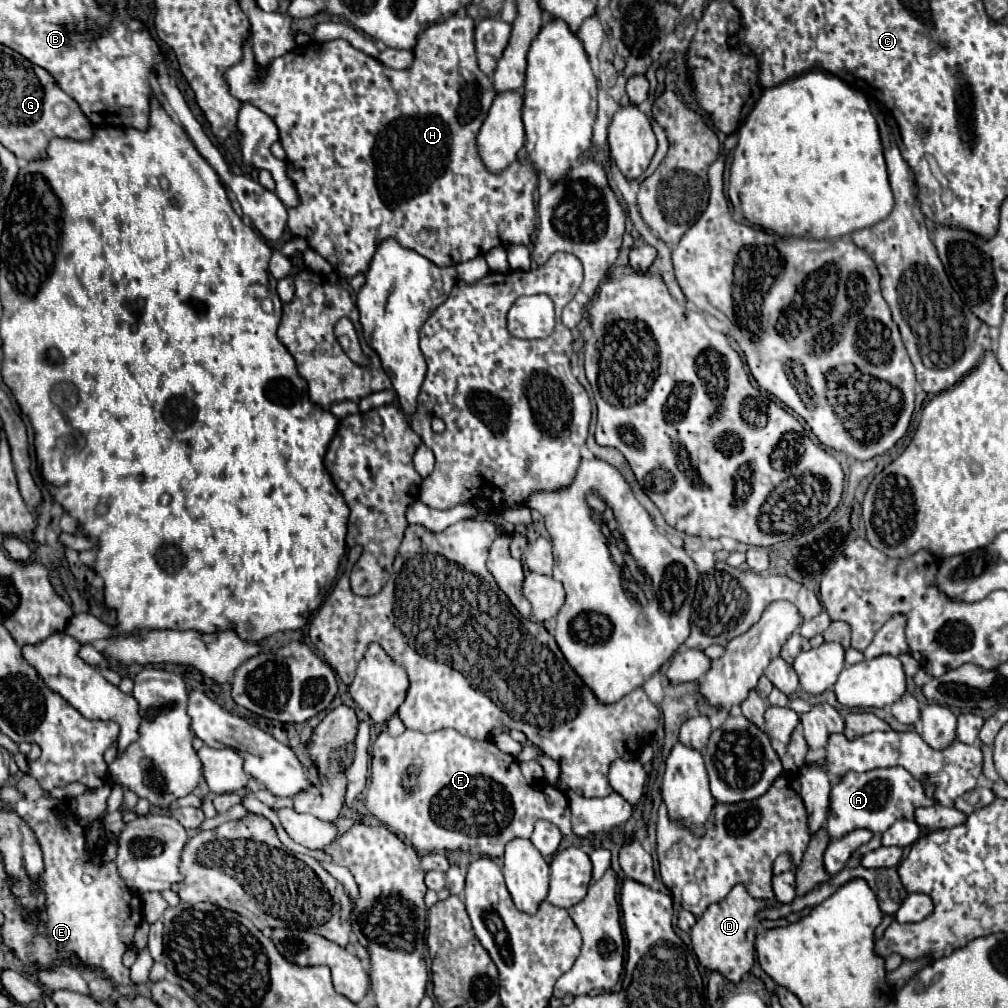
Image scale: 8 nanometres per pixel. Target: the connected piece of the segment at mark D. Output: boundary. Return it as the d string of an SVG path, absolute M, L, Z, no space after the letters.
M742 883L734 885L732 891L726 895L724 901L710 905L692 927L692 947L698 955L700 965L704 965L708 971L718 971L732 983L738 983L752 967L754 963L754 939L756 929L760 925L760 919L778 919L792 913L792 905L784 905L778 901L764 901L754 899L748 895L746 887Z

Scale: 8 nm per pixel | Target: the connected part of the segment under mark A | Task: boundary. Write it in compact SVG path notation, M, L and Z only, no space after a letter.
M902 767L848 773L840 783L832 785L826 831L832 839L840 839L858 827L870 829L872 833L884 833L884 829L888 829L894 821L914 819L914 811L928 805L936 805L936 799L926 797L922 783Z

